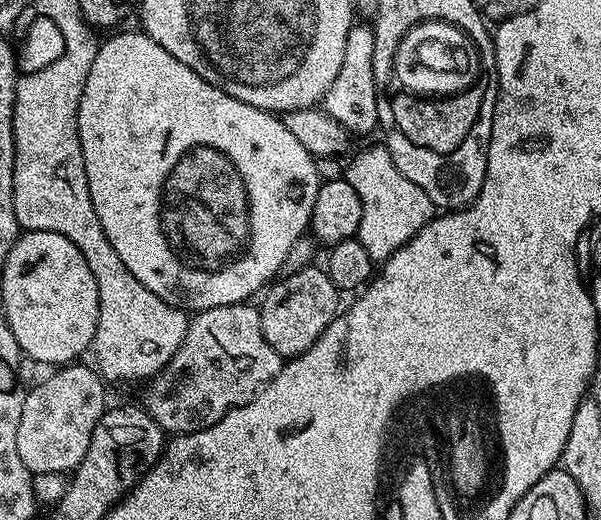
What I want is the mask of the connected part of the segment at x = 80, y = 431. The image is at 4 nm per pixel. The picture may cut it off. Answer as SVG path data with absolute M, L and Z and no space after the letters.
M83 361L63 365L56 375L43 379L30 392L24 394L21 421L17 425L17 453L30 469L32 476L41 473L67 475L81 465L89 437L102 417L104 380L94 366L86 367Z

